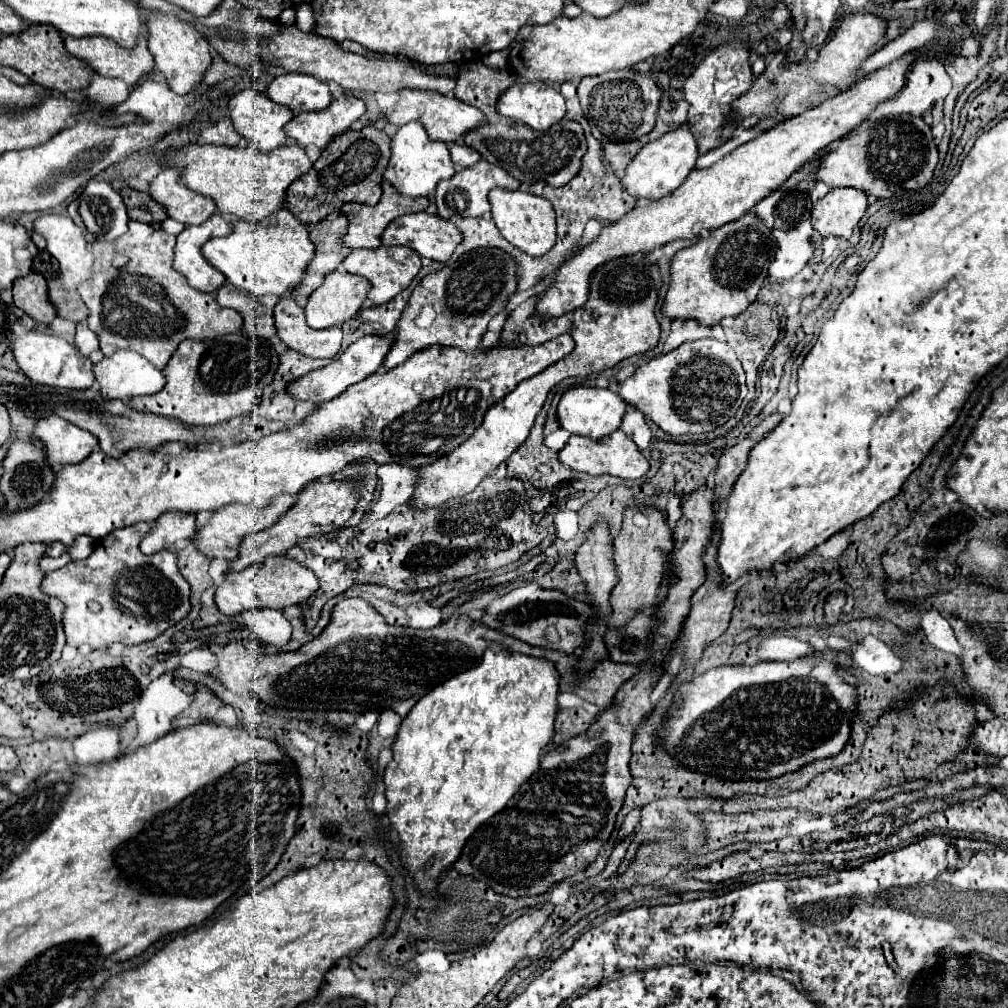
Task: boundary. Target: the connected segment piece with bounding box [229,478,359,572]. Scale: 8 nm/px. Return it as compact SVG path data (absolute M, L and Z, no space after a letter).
M329 478L311 482L307 488L303 488L303 492L299 492L299 496L295 496L295 504L271 528L251 534L249 538L243 540L243 544L239 548L239 558L231 562L229 572L239 572L247 566L263 562L267 556L283 554L287 548L295 546L303 538L309 538L315 534L327 534L327 532L343 528L357 506L357 498L359 498L357 482L347 482L347 480L335 482Z

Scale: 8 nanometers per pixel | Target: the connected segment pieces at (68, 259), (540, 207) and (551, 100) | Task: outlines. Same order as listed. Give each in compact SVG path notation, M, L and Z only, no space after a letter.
M43 214L35 220L35 232L41 234L47 240L47 252L59 260L59 278L49 282L49 298L55 304L61 318L83 322L87 320L87 306L77 296L77 284L87 280L91 276L93 266L93 254L89 250L89 244L85 242L81 230L75 226L75 222L67 214Z
M495 188L489 192L489 202L491 202L493 222L509 244L513 244L515 248L519 248L521 252L525 252L529 256L543 256L553 248L553 244L555 244L555 210L551 208L551 204L545 198L527 194L523 190Z
M517 82L501 94L499 114L529 126L547 130L565 116L565 100L559 90L547 82Z

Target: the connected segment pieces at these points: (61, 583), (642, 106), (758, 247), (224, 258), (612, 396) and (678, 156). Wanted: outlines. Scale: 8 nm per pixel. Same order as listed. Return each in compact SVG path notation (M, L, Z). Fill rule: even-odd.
M147 522L133 524L131 528L119 528L101 538L89 558L71 562L43 578L43 592L65 604L63 630L69 646L101 648L111 642L141 644L157 638L189 614L189 584L179 574L177 556L167 550L147 556L139 550L139 542L149 528L151 526ZM119 576L123 576L123 580L129 578L123 586L135 588L129 590L129 594L143 606L143 616L135 616L119 606Z
M623 70L615 74L607 72L601 76L583 78L577 86L577 96L581 100L583 114L591 126L591 134L597 140L609 140L617 144L617 142L641 140L653 130L661 92L651 78L635 74L631 70Z
M745 214L671 258L671 282L661 312L671 320L695 320L701 326L715 326L727 316L737 316L755 302L773 256L771 230L755 214Z
M285 208L273 212L273 216L267 216L263 224L237 220L229 236L211 238L203 244L203 258L213 268L223 272L227 282L239 290L251 292L253 296L289 296L295 284L299 284L305 276L305 268L313 254L315 248L309 240L309 228Z
M577 386L563 392L559 406L557 406L557 420L559 426L575 436L587 436L587 438L603 438L619 428L627 404L617 396L617 392L601 390L601 388L589 388L589 386Z
M679 126L667 134L663 134L657 140L647 142L627 164L625 174L619 178L621 186L639 200L661 200L663 196L669 196L675 188L683 184L687 174L693 170L697 160L697 142L689 128Z

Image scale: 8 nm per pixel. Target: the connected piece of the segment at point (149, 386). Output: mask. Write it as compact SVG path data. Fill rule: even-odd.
M119 350L93 366L95 380L105 400L123 400L155 394L165 386L165 376L147 358L131 350Z

